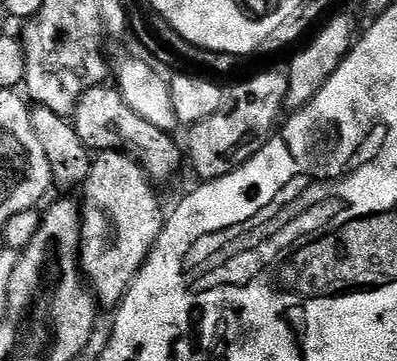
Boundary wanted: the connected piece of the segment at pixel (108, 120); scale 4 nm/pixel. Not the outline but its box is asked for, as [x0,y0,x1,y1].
[71,86,183,181]

